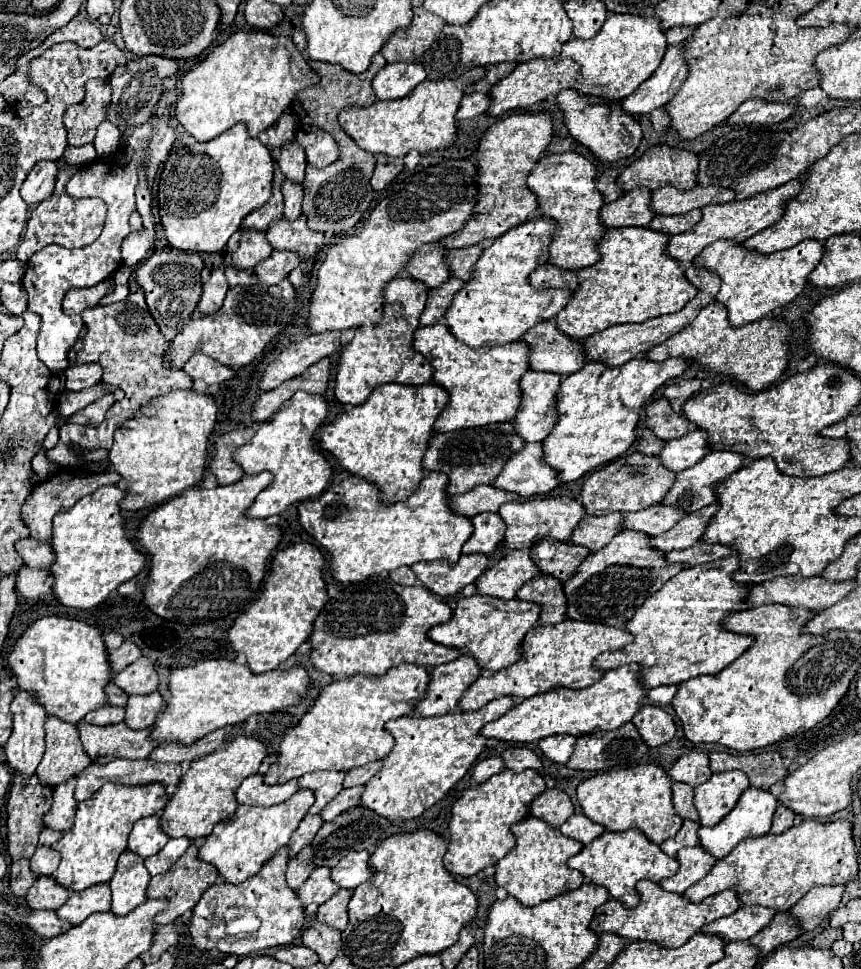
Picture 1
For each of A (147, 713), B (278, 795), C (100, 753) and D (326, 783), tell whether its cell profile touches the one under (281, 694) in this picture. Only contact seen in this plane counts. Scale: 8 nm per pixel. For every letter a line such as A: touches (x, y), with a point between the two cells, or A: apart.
A: touches (161, 712)
B: apart
C: touches (154, 738)
D: apart

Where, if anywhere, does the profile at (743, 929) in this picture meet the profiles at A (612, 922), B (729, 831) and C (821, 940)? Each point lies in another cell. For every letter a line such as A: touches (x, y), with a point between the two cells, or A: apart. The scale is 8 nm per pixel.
A: touches (719, 918)
B: apart
C: apart

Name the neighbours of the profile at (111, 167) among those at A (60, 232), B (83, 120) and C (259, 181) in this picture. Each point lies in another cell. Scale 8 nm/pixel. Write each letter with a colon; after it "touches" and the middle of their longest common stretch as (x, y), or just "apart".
A: touches (76, 198)
B: apart
C: touches (163, 163)

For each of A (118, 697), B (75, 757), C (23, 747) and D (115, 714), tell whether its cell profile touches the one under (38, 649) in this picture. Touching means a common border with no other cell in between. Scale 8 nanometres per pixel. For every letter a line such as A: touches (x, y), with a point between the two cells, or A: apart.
A: touches (106, 692)
B: touches (63, 719)
C: touches (35, 699)
D: touches (92, 710)

